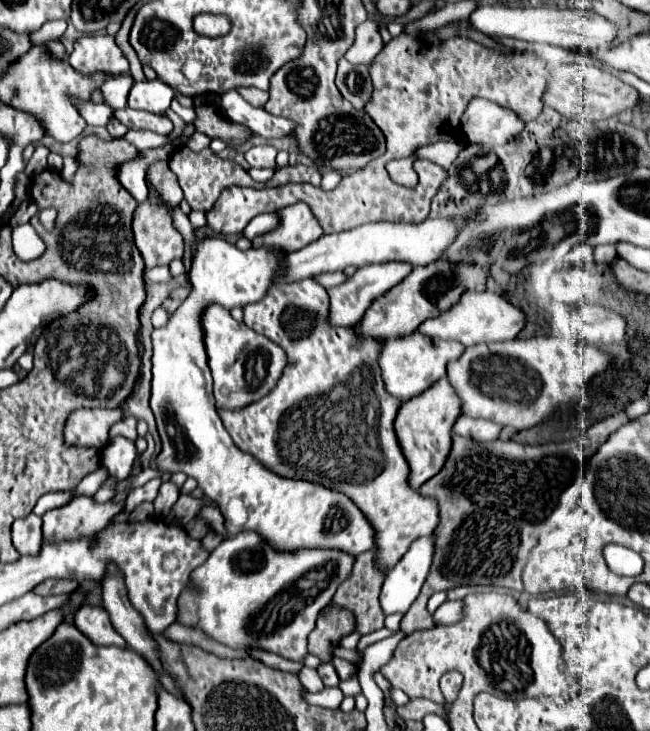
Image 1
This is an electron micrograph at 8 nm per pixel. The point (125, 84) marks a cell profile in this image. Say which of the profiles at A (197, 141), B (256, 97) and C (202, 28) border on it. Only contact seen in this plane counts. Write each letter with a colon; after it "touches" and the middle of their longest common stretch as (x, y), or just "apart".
A: apart
B: apart
C: apart

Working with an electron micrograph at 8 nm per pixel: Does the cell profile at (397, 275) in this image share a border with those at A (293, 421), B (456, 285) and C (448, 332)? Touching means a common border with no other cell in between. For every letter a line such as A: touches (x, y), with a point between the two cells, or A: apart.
A: touches (333, 324)
B: touches (383, 294)
C: apart

